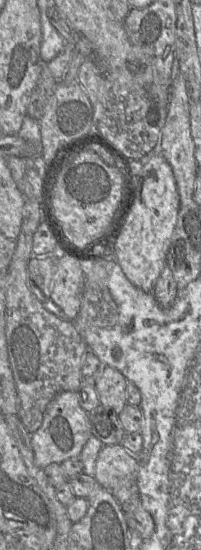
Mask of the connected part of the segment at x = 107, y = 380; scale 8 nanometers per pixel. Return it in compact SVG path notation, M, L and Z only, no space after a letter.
M105 366L94 386L100 404L119 414L127 405L127 384L128 380L120 371Z

